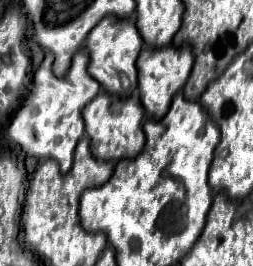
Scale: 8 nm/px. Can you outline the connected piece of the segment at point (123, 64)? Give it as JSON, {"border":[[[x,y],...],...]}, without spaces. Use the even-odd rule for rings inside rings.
{"border":[[[105,18],[101,20],[87,36],[87,42],[85,42],[85,48],[89,52],[89,66],[87,66],[87,72],[103,86],[103,90],[111,96],[125,96],[125,94],[131,94],[135,88],[137,88],[137,56],[141,52],[141,40],[137,40],[137,28],[133,24],[133,18],[129,20],[119,20],[119,18]],[[119,72],[127,74],[127,78],[131,80],[131,90],[125,92],[121,88],[121,82],[119,82]]]}

